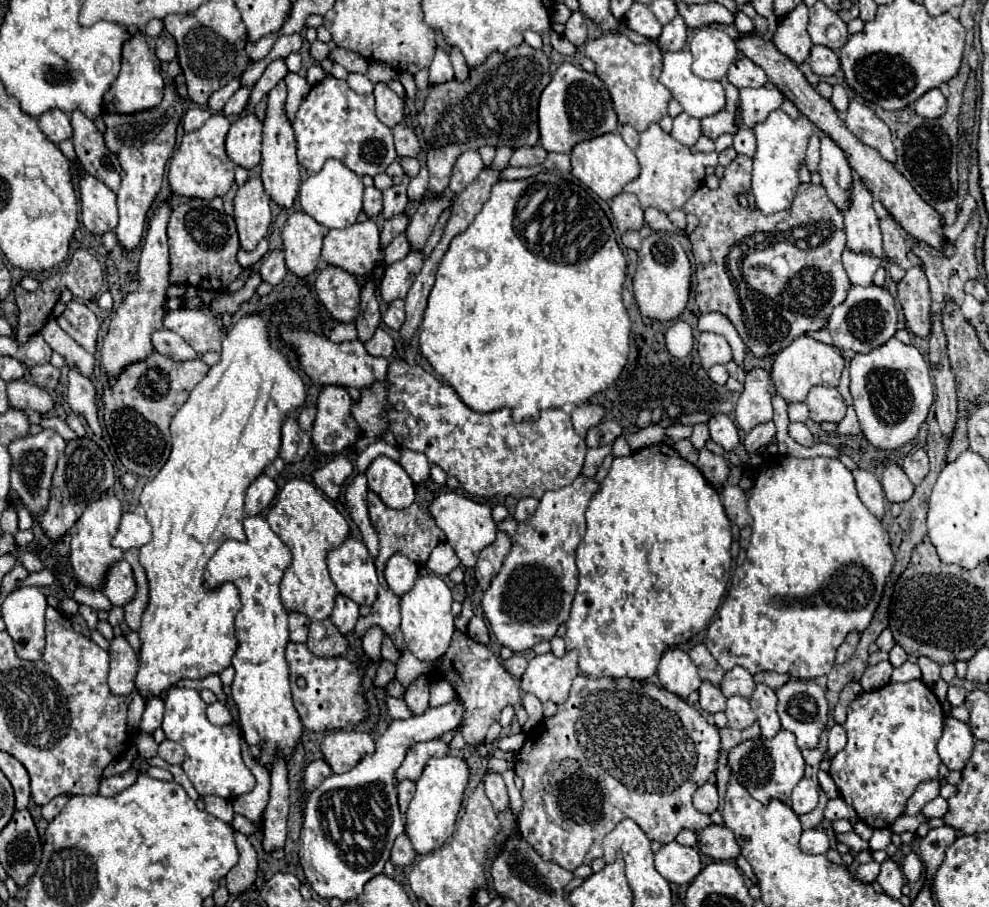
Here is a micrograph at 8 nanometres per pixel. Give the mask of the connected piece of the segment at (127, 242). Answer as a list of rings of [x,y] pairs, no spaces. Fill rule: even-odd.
[[[174,84],[164,88],[164,100],[152,110],[136,114],[102,114],[106,124],[104,142],[108,150],[116,152],[122,166],[122,184],[118,190],[118,226],[116,236],[124,252],[134,250],[144,234],[148,210],[162,188],[164,168],[176,144],[176,126],[182,118],[182,102]]]

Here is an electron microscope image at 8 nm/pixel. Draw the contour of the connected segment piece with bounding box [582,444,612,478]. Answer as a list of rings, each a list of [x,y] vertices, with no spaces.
[[[598,446],[598,448],[588,448],[586,452],[586,462],[584,462],[584,468],[582,468],[582,474],[592,478],[598,470],[598,466],[602,464],[602,460],[612,452],[612,446]]]

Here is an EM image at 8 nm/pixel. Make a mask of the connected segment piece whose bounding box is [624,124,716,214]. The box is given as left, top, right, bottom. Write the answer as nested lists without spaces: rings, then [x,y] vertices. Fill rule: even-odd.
[[[650,124],[648,130],[640,132],[640,146],[636,148],[636,158],[640,162],[642,172],[640,172],[640,176],[634,182],[630,182],[630,184],[624,186],[624,192],[636,194],[638,200],[640,200],[640,204],[642,204],[642,208],[654,206],[654,208],[658,208],[658,210],[662,210],[666,214],[672,212],[672,210],[676,210],[676,208],[682,208],[686,204],[686,200],[704,184],[704,176],[706,176],[704,170],[706,170],[706,166],[710,166],[710,164],[716,166],[716,152],[696,152],[696,154],[692,154],[690,148],[682,146],[668,132],[664,132],[658,124]]]

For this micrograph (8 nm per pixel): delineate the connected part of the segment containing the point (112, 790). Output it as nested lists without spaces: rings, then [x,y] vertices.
[[[140,756],[134,760],[134,768],[130,768],[128,772],[124,774],[118,774],[118,776],[110,776],[110,778],[104,778],[100,782],[100,796],[116,796],[120,794],[122,790],[126,790],[128,786],[132,786],[138,778],[138,772],[140,772]]]

